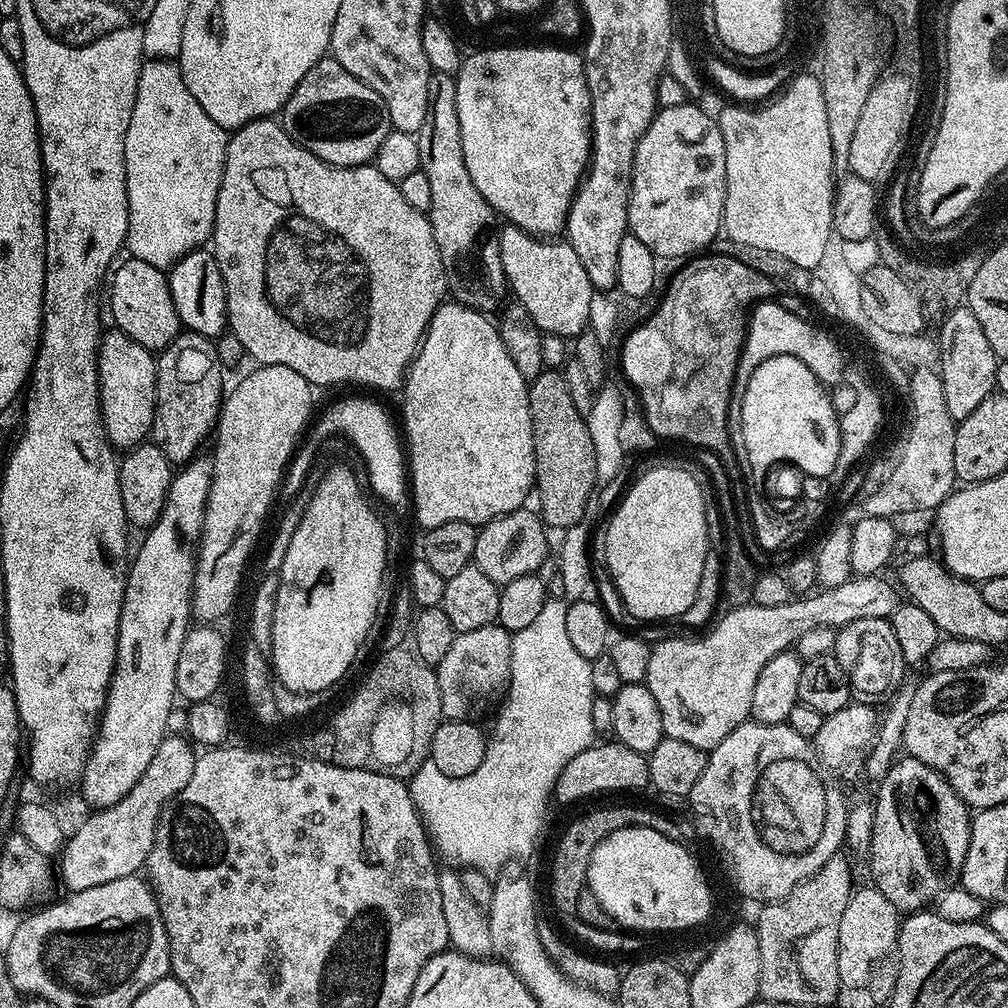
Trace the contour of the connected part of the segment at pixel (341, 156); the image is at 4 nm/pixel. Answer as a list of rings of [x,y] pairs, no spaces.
[[[331,58],[319,60],[310,74],[298,82],[283,106],[282,123],[296,144],[322,158],[322,162],[339,168],[375,161],[382,138],[393,131],[390,114],[379,94]]]

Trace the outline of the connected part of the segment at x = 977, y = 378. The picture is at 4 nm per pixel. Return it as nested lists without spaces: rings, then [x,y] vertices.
[[[967,306],[955,307],[940,321],[940,363],[938,375],[942,382],[942,394],[946,394],[946,410],[950,410],[950,418],[954,421],[962,421],[970,418],[974,410],[995,389],[994,370],[998,358],[986,339],[986,333],[978,323],[978,318]]]

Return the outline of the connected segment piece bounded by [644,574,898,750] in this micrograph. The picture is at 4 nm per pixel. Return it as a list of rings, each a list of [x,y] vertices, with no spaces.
[[[853,575],[842,586],[813,591],[782,606],[749,603],[729,607],[728,613],[721,615],[697,640],[676,636],[673,640],[655,641],[644,683],[654,694],[654,702],[658,702],[665,736],[705,750],[718,747],[730,730],[749,719],[754,685],[758,683],[758,674],[762,674],[762,666],[770,658],[789,651],[806,630],[818,626],[839,630],[850,622],[858,622],[858,618],[891,617],[898,592],[891,579],[882,577]]]

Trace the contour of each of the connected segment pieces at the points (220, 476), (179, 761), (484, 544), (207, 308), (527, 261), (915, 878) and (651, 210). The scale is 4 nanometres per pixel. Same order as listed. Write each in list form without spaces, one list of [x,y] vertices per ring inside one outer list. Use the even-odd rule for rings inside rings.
[[[261,364],[253,369],[249,376],[242,377],[233,388],[231,385],[220,405],[220,417],[216,419],[216,453],[211,453],[210,456],[212,485],[208,491],[204,528],[200,532],[196,573],[192,583],[192,614],[200,622],[216,622],[219,616],[224,616],[231,610],[232,603],[236,600],[236,591],[240,588],[244,563],[260,536],[260,527],[268,516],[268,507],[271,506],[272,499],[277,499],[285,469],[301,443],[300,435],[312,416],[314,388],[306,378],[302,378],[302,374],[298,374],[298,370],[273,364]]]
[[[169,734],[164,737],[158,750],[154,750],[154,758],[150,758],[150,766],[146,766],[142,778],[138,778],[138,782],[134,782],[134,786],[130,789],[130,794],[126,794],[126,798],[122,798],[120,802],[114,802],[114,806],[101,808],[88,814],[92,816],[86,817],[77,826],[76,833],[73,836],[71,833],[65,839],[64,847],[58,853],[58,880],[60,876],[61,882],[68,887],[69,893],[90,890],[90,886],[102,886],[102,882],[114,882],[114,878],[135,876],[147,865],[148,855],[154,846],[154,834],[158,826],[160,809],[179,794],[182,786],[186,786],[186,782],[190,782],[190,774],[194,774],[197,753],[194,751],[193,745],[183,735],[180,736]]]
[[[531,507],[515,508],[510,514],[502,514],[498,518],[488,521],[477,531],[476,541],[474,542],[474,554],[472,555],[472,564],[490,578],[498,586],[503,586],[514,582],[514,578],[531,576],[541,571],[540,567],[544,564],[544,559],[548,556],[548,535],[549,529],[543,520]]]
[[[208,250],[188,252],[177,260],[167,273],[170,294],[174,298],[174,310],[181,325],[189,332],[215,338],[223,336],[228,328],[228,303],[222,270],[218,270],[216,257]]]
[[[505,223],[499,229],[502,270],[515,303],[521,304],[534,318],[541,333],[575,338],[589,327],[590,300],[593,286],[578,254],[564,238],[541,238]],[[516,295],[516,296],[515,296]]]
[[[905,755],[897,759],[892,769],[879,781],[880,789],[874,799],[874,830],[866,849],[872,863],[871,883],[896,907],[900,914],[911,914],[924,909],[935,901],[941,891],[959,877],[966,850],[970,846],[972,816],[967,804],[948,784],[941,772],[936,772],[924,762]]]
[[[686,102],[682,106],[670,106],[669,108],[660,108],[656,117],[650,122],[646,134],[638,142],[638,150],[634,150],[634,166],[632,167],[632,197],[628,200],[628,232],[631,235],[642,238],[646,246],[657,258],[664,256],[684,256],[683,258],[692,258],[697,254],[703,253],[704,248],[713,243],[721,235],[722,225],[724,223],[724,191],[726,190],[726,146],[722,142],[722,130],[717,117],[708,112],[703,112],[696,105],[696,102]]]

